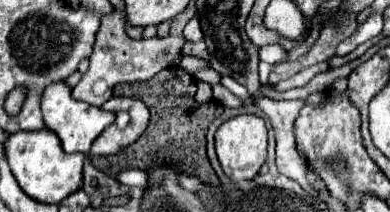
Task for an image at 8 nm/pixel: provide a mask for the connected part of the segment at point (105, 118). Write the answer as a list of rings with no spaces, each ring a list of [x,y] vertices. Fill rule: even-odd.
[[[59,81],[59,83],[53,83],[49,85],[45,91],[43,91],[43,99],[41,99],[41,113],[43,113],[43,121],[45,121],[45,127],[49,131],[53,131],[59,141],[61,141],[61,147],[65,153],[83,153],[87,155],[89,149],[91,149],[91,143],[101,135],[101,131],[105,127],[109,127],[113,123],[113,115],[109,111],[103,111],[99,107],[93,107],[93,105],[87,105],[83,101],[75,101],[71,97],[71,89]]]

